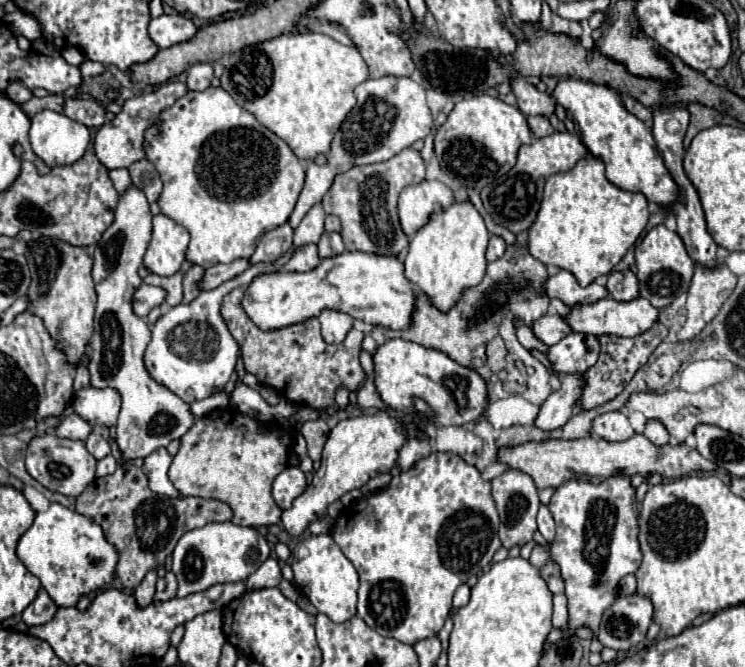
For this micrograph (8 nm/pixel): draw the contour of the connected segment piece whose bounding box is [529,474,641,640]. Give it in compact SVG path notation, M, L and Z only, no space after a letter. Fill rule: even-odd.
M617 474L601 484L569 480L555 490L549 502L557 534L550 550L536 545L529 562L541 567L549 558L553 558L561 566L565 594L569 600L569 626L563 632L565 640L569 640L579 628L589 628L597 634L605 608L617 600L619 580L637 572L641 564L641 550L637 540L639 508L635 506L633 496L635 490L631 488L629 478Z

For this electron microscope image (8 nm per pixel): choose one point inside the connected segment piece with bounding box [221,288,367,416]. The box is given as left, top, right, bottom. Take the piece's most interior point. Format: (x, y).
(296, 361)

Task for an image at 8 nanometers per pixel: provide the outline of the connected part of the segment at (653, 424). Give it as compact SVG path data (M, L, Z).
M647 420L643 434L645 434L651 442L655 442L655 444L659 444L659 446L663 446L663 444L669 442L669 432L667 432L667 428L665 428L659 420Z

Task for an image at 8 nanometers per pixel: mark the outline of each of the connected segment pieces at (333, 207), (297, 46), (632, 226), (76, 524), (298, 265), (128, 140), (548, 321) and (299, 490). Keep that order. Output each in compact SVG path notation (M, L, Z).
M405 148L381 164L353 166L351 170L337 174L329 192L323 196L323 208L327 214L339 216L345 248L377 256L401 256L407 250L409 240L399 224L397 198L405 186L419 184L423 178L425 164L421 154L413 148Z
M303 32L283 34L231 54L221 86L241 108L283 138L297 158L313 160L329 152L337 128L355 106L353 90L367 76L367 64L357 48L343 46L325 34Z
M587 154L577 166L563 174L553 174L545 184L543 202L537 214L535 224L529 228L529 252L547 266L559 266L569 270L581 286L591 284L597 276L609 274L613 266L625 256L625 252L635 244L641 236L649 220L647 198L641 192L627 192L617 188L605 178L603 160Z
M51 504L49 510L37 512L31 528L17 544L17 558L35 574L57 606L75 606L79 596L105 588L117 566L117 550L105 540L103 530L75 510Z
M305 244L301 248L295 248L289 262L283 266L289 272L309 272L313 270L321 258L317 256L317 246L315 244Z
M175 80L175 82L167 82L167 84L159 86L153 92L143 92L137 98L125 100L123 102L123 110L113 118L113 120L117 120L117 126L113 126L111 122L107 122L95 134L95 154L101 160L101 164L113 170L113 168L127 168L133 162L145 158L143 142L145 142L145 130L147 130L147 126L159 124L159 114L165 108L173 106L185 94L187 94L187 86L183 82Z
M549 314L547 316L541 316L539 320L535 320L533 326L531 326L531 330L547 346L557 344L563 336L571 334L569 324L561 316L549 316Z
M287 466L273 482L273 498L279 504L279 508L289 508L291 502L303 494L307 488L307 478L297 466Z

